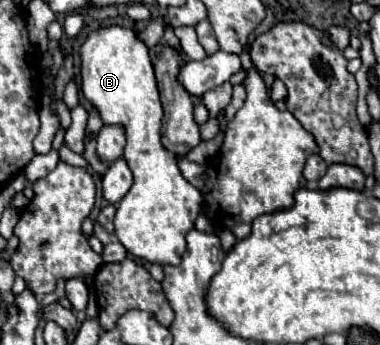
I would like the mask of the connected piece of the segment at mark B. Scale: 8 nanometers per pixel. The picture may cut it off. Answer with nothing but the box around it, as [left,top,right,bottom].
[79,25,201,265]

